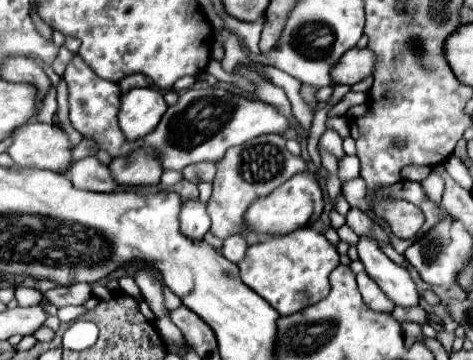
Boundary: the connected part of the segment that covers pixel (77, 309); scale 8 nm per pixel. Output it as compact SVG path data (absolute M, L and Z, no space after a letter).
M67 306L67 308L61 308L59 310L59 320L61 322L73 322L73 320L77 320L79 316L83 316L87 310L83 308L83 306Z

